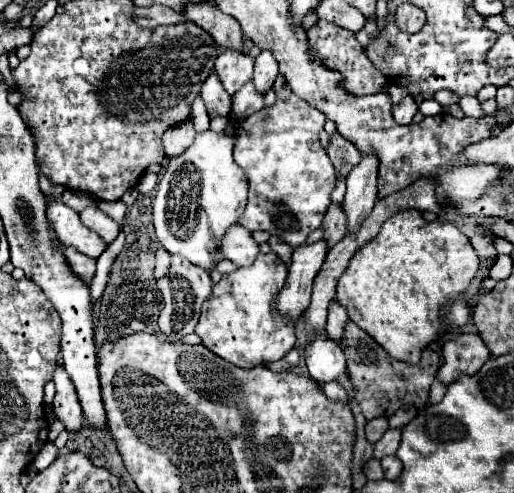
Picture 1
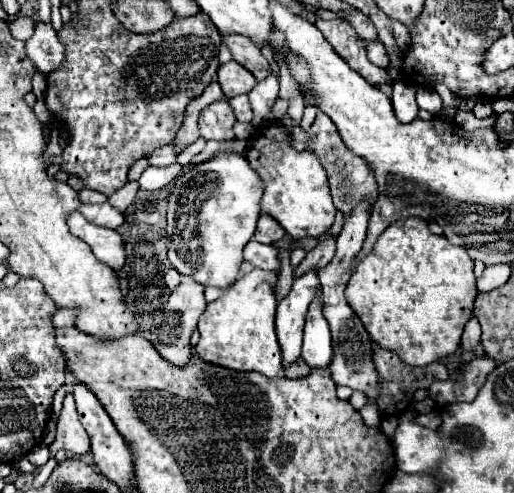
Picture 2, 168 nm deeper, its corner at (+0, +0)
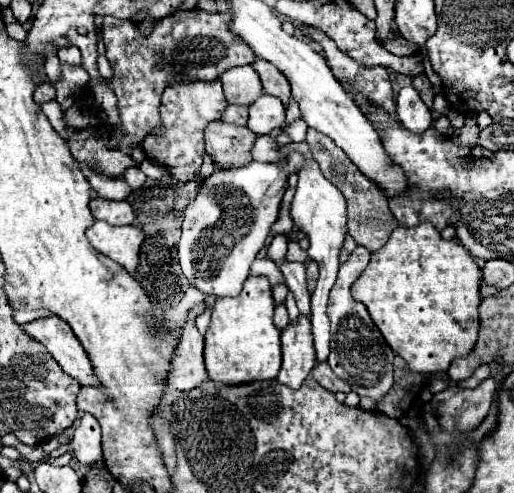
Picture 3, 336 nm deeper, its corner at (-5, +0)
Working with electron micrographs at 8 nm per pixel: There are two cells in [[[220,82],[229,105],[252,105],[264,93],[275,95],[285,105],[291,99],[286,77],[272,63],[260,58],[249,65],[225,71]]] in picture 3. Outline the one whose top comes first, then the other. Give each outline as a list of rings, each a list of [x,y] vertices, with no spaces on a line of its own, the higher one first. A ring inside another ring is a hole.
[[[260,58],[254,59],[251,66],[258,73],[264,92],[275,95],[282,100],[282,103],[288,104],[291,99],[291,88],[282,72],[269,61],[263,61]]]
[[[251,64],[225,71],[220,82],[229,105],[249,106],[265,93],[260,77]]]

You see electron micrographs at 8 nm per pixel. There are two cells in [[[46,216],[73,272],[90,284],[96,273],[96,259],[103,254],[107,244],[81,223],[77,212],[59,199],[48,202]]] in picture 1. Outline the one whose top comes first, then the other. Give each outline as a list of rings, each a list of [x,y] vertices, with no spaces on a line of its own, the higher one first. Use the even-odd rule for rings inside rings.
[[[59,199],[48,202],[46,216],[56,240],[63,246],[95,259],[108,247],[97,233],[81,223],[77,212]]]
[[[62,245],[62,250],[65,254],[65,259],[68,259],[70,267],[73,268],[73,272],[79,274],[81,279],[90,284],[92,277],[95,276],[96,273],[96,259],[80,253],[71,247]]]

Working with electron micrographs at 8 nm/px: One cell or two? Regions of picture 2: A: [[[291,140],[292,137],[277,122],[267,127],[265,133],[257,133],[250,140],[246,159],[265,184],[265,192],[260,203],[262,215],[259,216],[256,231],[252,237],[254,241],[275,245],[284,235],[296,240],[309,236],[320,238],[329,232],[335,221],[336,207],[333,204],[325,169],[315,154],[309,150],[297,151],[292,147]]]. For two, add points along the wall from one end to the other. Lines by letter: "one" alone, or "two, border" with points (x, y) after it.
A: two, border (262, 213), (270, 214), (286, 234)

